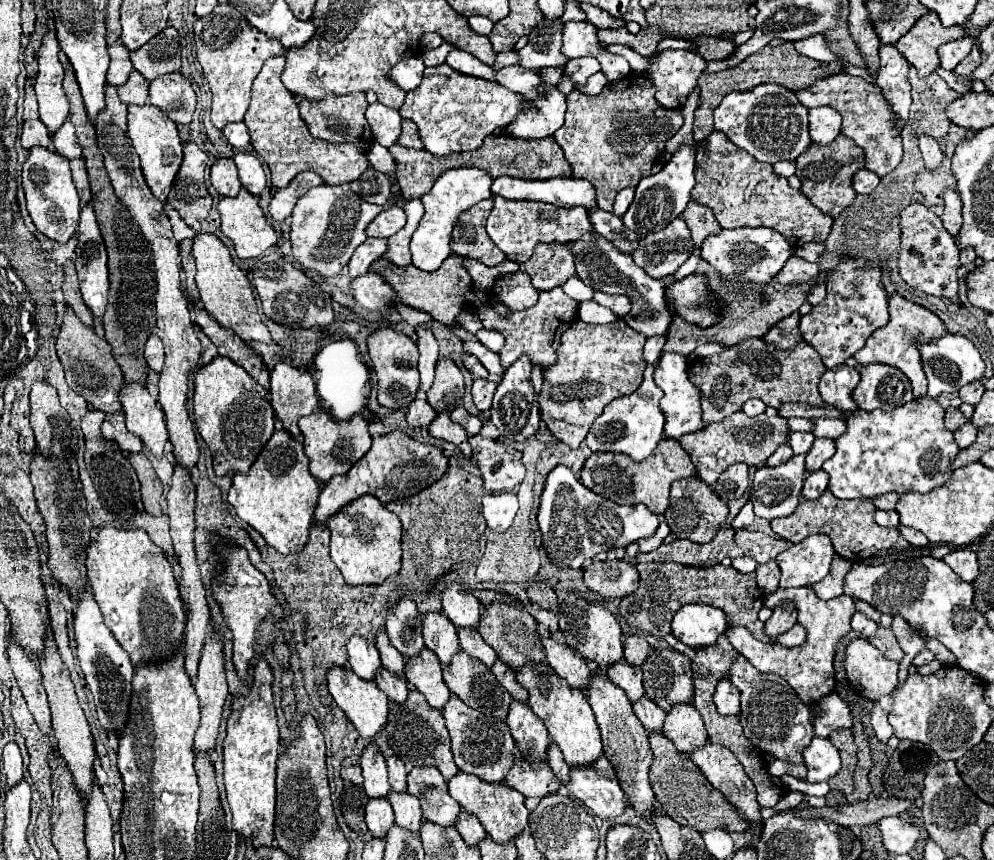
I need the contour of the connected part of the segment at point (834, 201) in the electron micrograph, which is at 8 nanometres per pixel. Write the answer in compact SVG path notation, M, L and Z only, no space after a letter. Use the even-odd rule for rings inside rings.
M842 134L828 146L810 144L808 150L796 160L796 176L802 182L800 188L802 194L832 218L836 218L844 208L848 208L854 202L856 190L852 188L852 178L862 168L864 168L864 150L856 146L854 140Z

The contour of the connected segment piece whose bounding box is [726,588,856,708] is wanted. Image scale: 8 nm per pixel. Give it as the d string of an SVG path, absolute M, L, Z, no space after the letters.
M788 588L788 590L776 590L772 594L766 596L764 606L774 608L780 602L790 600L794 602L796 610L798 610L798 624L806 630L806 642L794 648L786 648L782 644L762 644L758 642L754 636L750 636L750 632L746 628L728 628L726 636L730 640L730 644L748 658L748 662L752 666L756 666L760 672L772 672L782 676L792 688L794 692L800 696L800 700L812 708L818 698L830 694L834 690L834 652L836 652L836 644L840 642L840 638L844 634L850 632L850 618L854 614L854 600L846 594L832 598L832 600L820 600L812 588Z

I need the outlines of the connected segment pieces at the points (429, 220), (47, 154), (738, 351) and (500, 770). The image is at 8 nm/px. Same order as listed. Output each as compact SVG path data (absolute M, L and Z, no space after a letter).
M452 168L448 172L444 172L432 186L432 190L428 194L422 196L424 202L424 216L420 220L418 232L412 234L412 242L410 242L410 250L412 250L412 266L424 270L424 272L434 272L442 266L442 262L452 256L450 250L450 238L452 238L452 226L456 222L456 218L468 210L470 206L478 204L480 200L486 200L492 196L490 186L492 186L494 178L480 170L480 168Z
M34 146L28 152L28 158L22 166L22 186L26 194L26 208L34 222L34 226L48 238L64 244L70 240L74 230L78 228L78 216L80 216L80 202L76 194L76 186L72 182L70 174L70 162L68 158L60 156L58 152L52 152L42 146Z
M746 338L722 354L694 360L690 366L690 382L702 390L702 420L704 424L720 422L738 412L748 398L758 398L766 406L780 408L784 402L806 402L822 406L818 394L818 380L826 372L818 352L800 340L792 350L778 350L762 338Z
M454 694L444 704L442 714L446 718L446 728L450 732L452 754L454 754L456 766L462 772L476 774L478 778L482 778L486 782L494 782L494 784L502 782L504 774L508 774L508 770L512 768L512 762L514 762L514 738L512 738L506 722L496 716L486 716L478 710L472 710Z

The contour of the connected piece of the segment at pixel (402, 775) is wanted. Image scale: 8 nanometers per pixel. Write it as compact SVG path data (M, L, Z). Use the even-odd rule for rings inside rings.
M388 756L386 762L388 762L388 780L390 780L392 790L404 792L406 790L406 768L404 768L404 762L400 758L396 758L396 756Z

